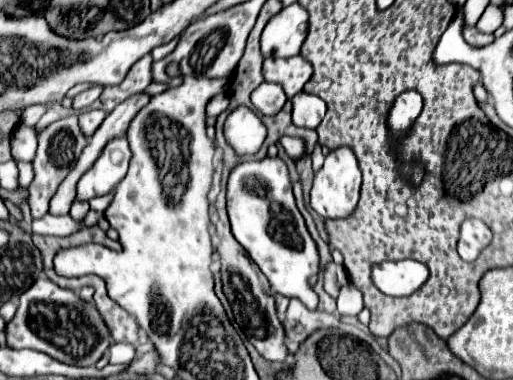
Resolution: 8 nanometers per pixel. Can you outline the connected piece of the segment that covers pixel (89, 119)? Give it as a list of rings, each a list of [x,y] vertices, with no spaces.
[[[90,109],[90,111],[82,111],[80,113],[80,129],[82,129],[82,133],[86,135],[86,137],[90,137],[98,127],[100,127],[100,123],[104,121],[104,117],[106,117],[106,111],[102,111],[102,109]]]

